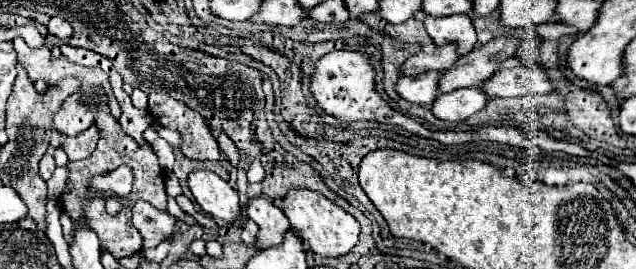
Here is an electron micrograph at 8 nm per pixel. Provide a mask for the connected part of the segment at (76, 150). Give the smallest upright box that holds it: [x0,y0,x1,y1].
[63,126,99,160]

